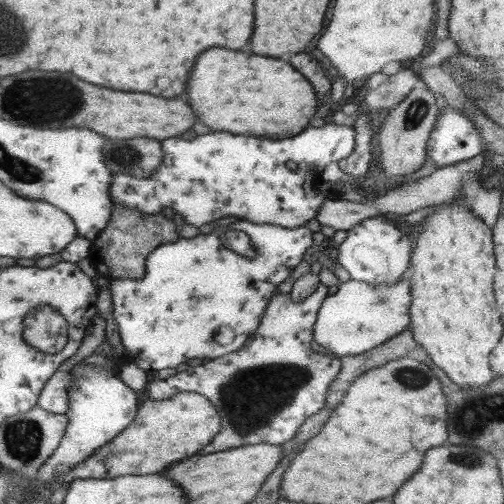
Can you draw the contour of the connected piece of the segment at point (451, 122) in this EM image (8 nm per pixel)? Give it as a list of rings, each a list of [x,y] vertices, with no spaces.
[[[448,104],[435,121],[425,151],[439,169],[488,152],[479,128],[460,109]]]

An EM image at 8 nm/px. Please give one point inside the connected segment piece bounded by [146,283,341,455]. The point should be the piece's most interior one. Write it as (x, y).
(264, 391)

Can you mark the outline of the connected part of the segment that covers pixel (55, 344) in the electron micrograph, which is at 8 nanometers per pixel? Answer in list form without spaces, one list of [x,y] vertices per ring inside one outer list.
[[[40,306],[23,320],[23,339],[44,354],[56,354],[67,343],[67,324],[54,308]]]

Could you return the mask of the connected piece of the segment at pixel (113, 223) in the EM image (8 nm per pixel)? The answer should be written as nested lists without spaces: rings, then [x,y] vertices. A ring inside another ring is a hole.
[[[114,202],[110,220],[92,242],[88,258],[96,273],[108,278],[108,281],[124,278],[140,280],[146,274],[148,254],[157,246],[179,240],[176,226],[173,219],[167,218],[163,213],[144,214],[135,208]]]

